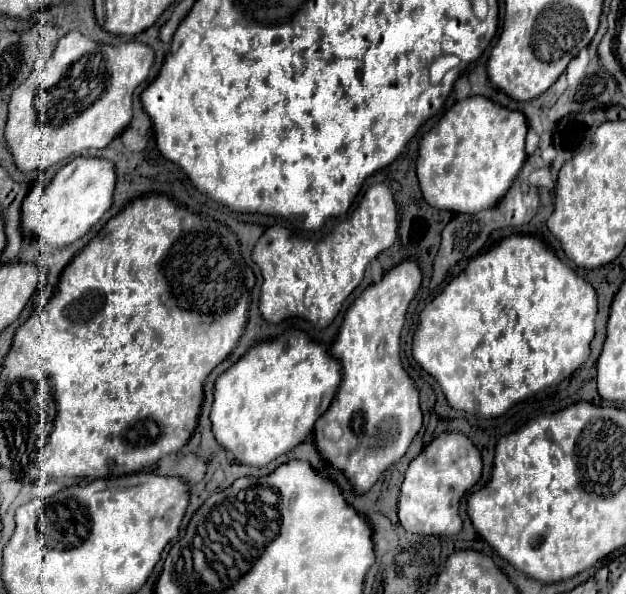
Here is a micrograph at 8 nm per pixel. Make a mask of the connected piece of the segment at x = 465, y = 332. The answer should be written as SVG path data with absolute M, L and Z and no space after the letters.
M510 235L502 239L498 245L494 245L490 251L476 255L474 259L468 261L466 269L454 277L440 295L436 295L420 313L420 321L414 333L414 345L412 345L412 357L416 363L428 371L442 387L444 397L452 409L468 411L472 415L478 415L480 419L490 419L490 417L500 417L506 413L512 405L518 401L536 395L538 391L560 383L562 379L570 377L590 355L590 341L594 337L594 319L596 319L596 291L592 285L588 285L578 273L574 273L568 265L564 265L540 239L532 235Z

